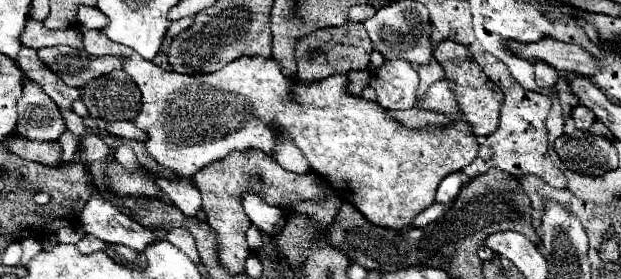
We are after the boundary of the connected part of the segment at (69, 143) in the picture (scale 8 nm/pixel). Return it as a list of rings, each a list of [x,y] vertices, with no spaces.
[[[65,132],[59,139],[59,142],[63,148],[63,154],[61,156],[61,166],[65,166],[74,160],[74,154],[77,151],[77,138],[71,134],[71,132]]]

